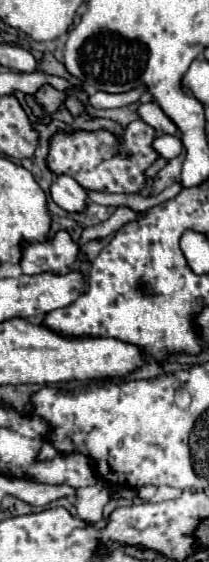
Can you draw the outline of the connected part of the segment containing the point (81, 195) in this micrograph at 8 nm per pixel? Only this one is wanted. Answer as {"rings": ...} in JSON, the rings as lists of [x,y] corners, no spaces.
{"rings":[[[69,175],[55,177],[51,185],[51,199],[67,213],[81,213],[87,207],[87,191]]]}

